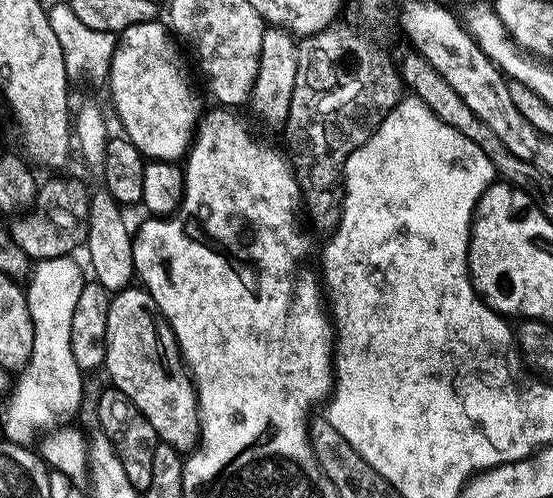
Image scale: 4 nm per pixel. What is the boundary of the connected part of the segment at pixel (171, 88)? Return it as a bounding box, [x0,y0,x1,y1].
[109,22,205,162]

